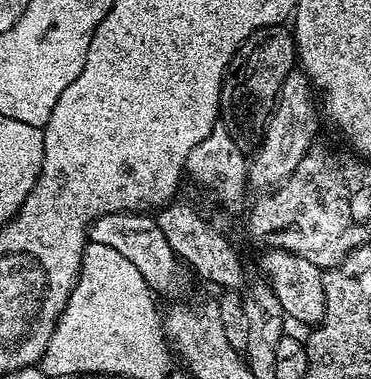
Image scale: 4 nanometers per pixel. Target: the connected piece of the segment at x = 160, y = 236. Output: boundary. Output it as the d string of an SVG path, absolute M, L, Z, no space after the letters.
M125 210L100 216L90 224L88 238L96 244L108 244L108 248L116 248L120 256L132 260L151 291L159 295L174 294L186 282L187 267L174 254L168 240L164 240L164 232L160 232L157 221L149 213Z

